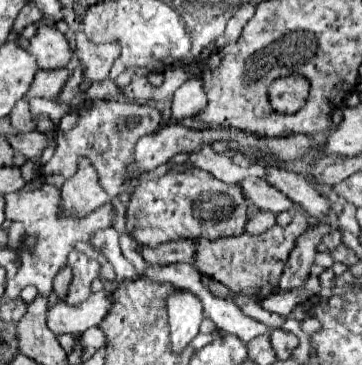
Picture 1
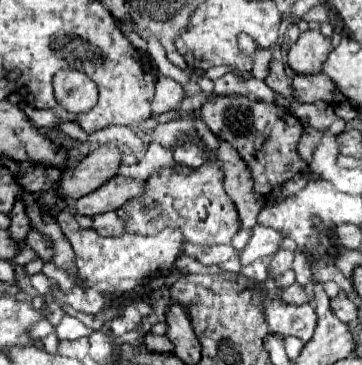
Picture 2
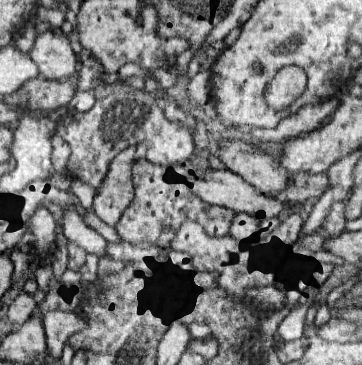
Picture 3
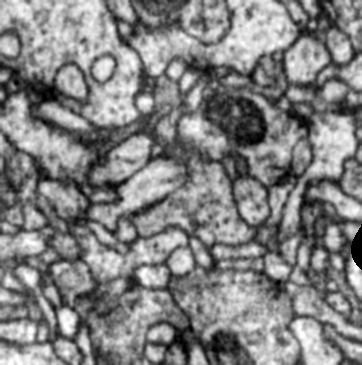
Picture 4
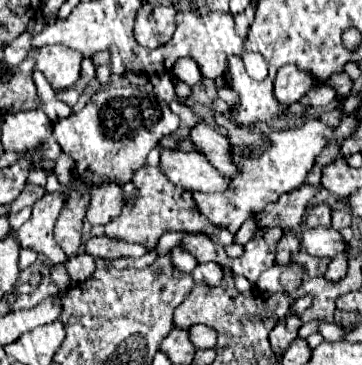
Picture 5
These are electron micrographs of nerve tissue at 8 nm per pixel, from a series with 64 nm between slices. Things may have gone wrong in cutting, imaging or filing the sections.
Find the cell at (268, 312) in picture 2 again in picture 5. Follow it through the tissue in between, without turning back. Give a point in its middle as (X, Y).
(36, 349)

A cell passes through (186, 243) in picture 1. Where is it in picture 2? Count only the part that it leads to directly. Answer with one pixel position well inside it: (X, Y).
(208, 256)

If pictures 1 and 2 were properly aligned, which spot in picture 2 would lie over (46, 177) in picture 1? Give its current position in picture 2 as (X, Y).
(315, 177)

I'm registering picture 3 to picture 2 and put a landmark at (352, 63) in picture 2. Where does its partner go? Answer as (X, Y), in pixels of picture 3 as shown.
(9, 63)

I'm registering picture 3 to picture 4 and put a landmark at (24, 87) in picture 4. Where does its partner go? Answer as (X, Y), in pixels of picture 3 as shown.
(337, 87)

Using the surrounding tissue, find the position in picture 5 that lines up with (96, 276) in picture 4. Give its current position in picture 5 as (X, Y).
(265, 276)

